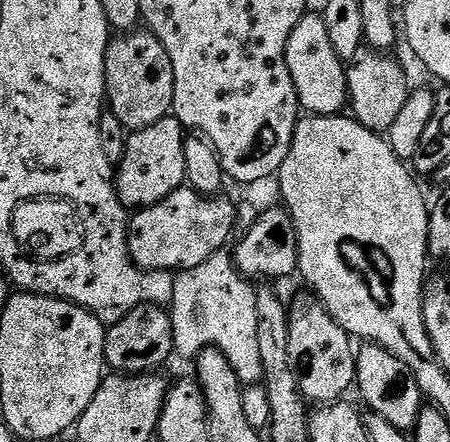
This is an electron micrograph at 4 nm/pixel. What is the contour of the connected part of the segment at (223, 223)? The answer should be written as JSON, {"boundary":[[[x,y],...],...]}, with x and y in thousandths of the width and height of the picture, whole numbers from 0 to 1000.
{"boundary":[[[418,425],[380,434],[353,462],[324,466],[302,477],[304,486],[287,493],[287,584],[311,611],[373,611],[396,615],[433,606],[451,597],[473,572],[502,563],[516,541],[516,516],[522,507],[527,468],[509,459],[500,443],[438,439]]]}

